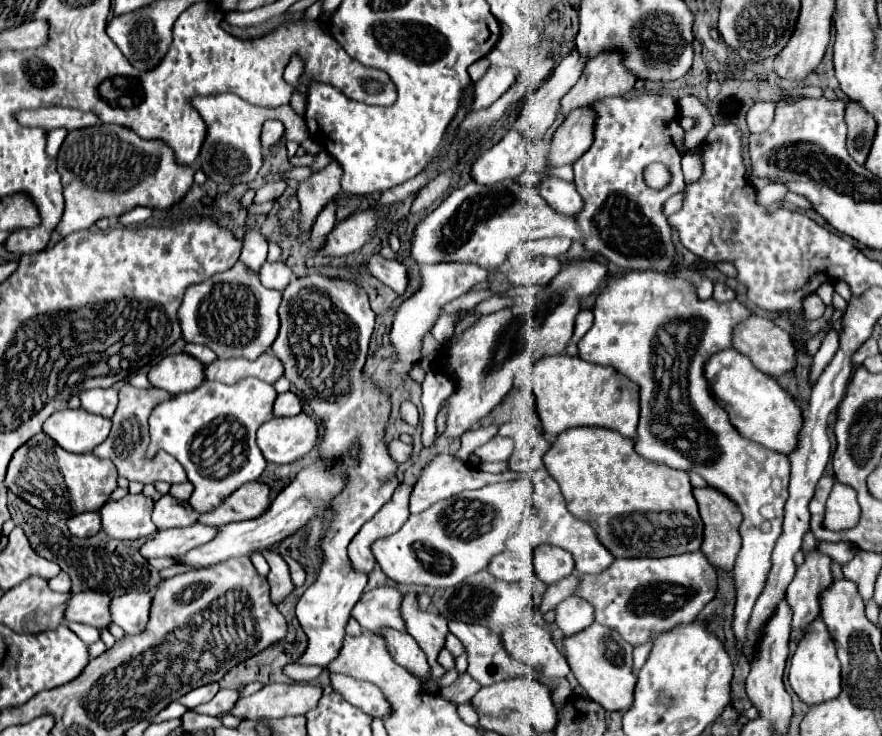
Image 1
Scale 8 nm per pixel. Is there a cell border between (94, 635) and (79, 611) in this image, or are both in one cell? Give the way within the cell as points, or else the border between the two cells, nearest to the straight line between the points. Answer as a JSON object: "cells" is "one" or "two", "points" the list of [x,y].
{"cells":"two","points":[[65,622],[73,621],[83,623],[84,625],[91,625],[92,627],[101,630]]}

